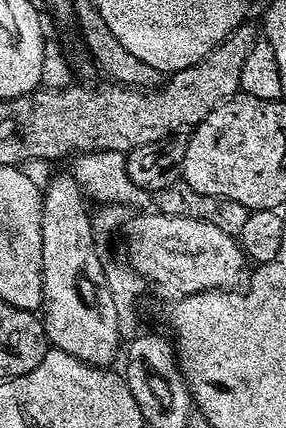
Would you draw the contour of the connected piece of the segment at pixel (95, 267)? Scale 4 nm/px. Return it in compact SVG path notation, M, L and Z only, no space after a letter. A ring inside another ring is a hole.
M55 174L44 189L42 196L42 306L40 318L42 328L46 330L46 338L50 347L60 349L64 353L72 353L84 363L93 367L109 368L118 351L118 314L112 295L108 293L104 262L98 257L98 249L94 245L94 227L90 224L90 211L86 208L88 199L81 191L73 174Z

